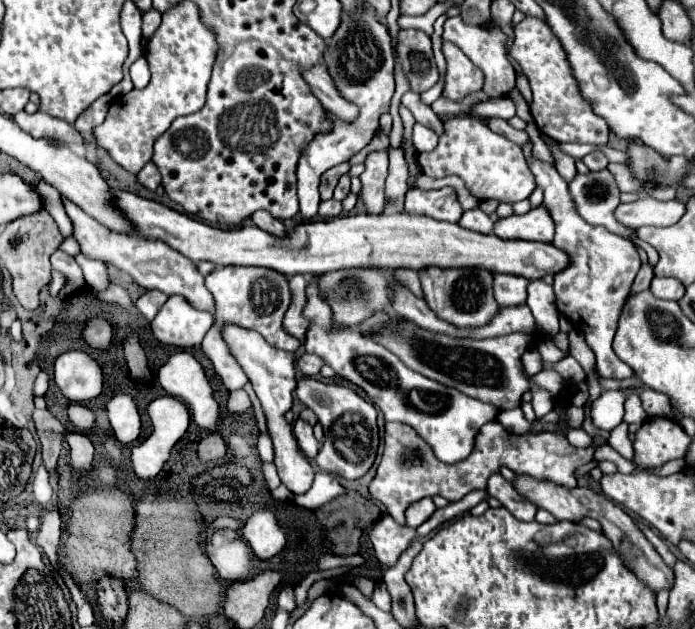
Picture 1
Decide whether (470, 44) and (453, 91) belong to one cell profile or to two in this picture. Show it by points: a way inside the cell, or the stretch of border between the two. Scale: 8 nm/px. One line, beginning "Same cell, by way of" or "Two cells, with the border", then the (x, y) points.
Two cells, with the border (444, 40), (457, 45), (464, 52), (464, 55), (483, 73), (484, 84), (482, 90)

